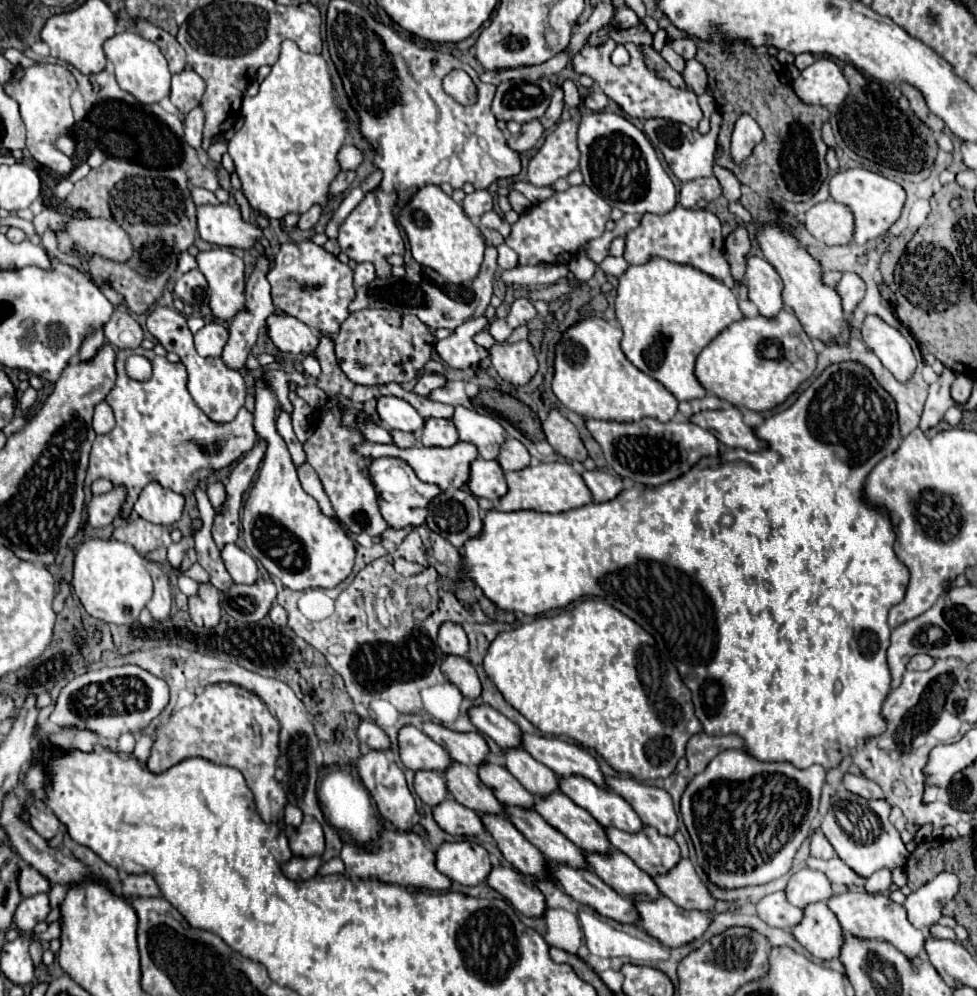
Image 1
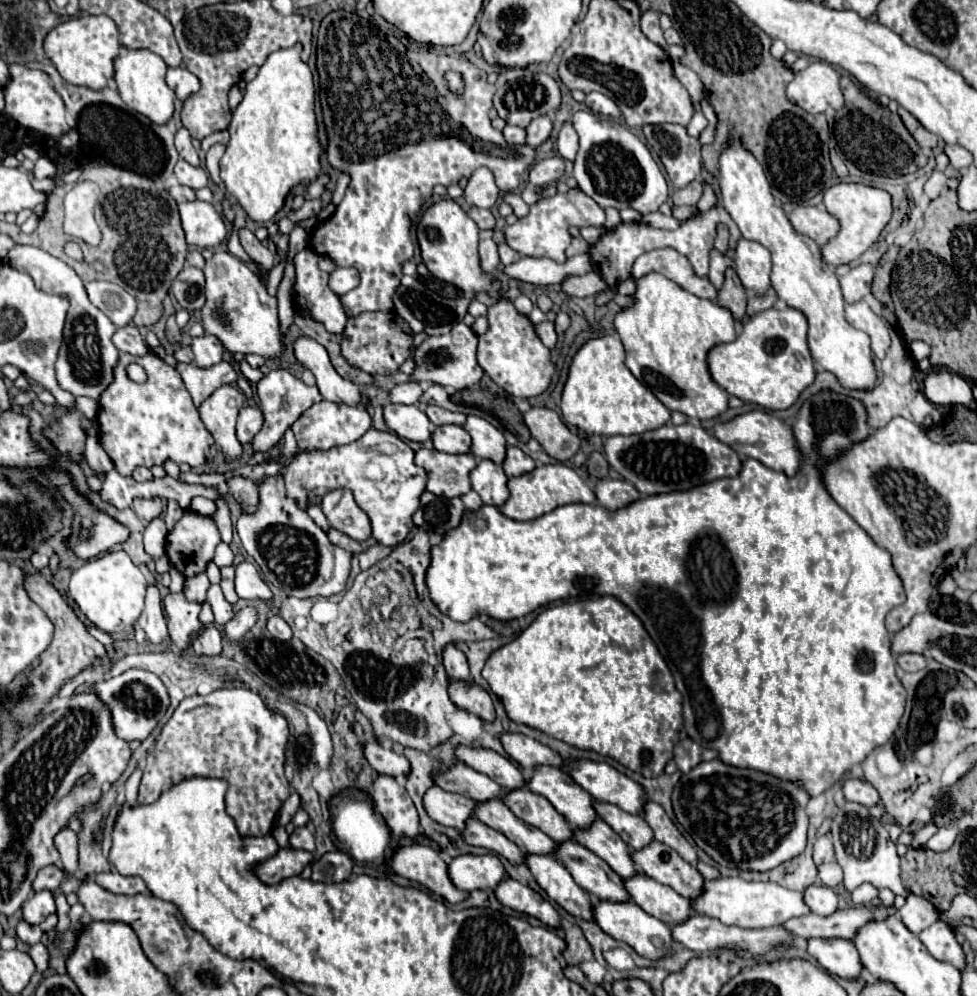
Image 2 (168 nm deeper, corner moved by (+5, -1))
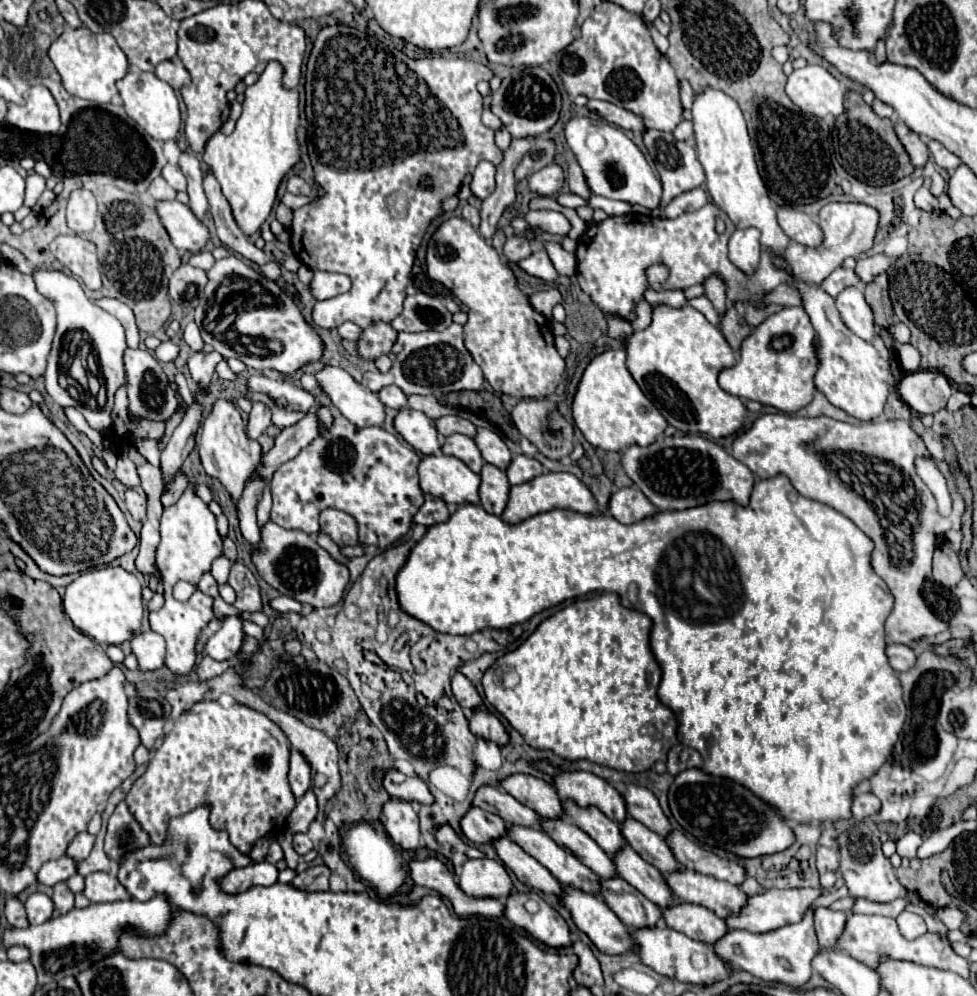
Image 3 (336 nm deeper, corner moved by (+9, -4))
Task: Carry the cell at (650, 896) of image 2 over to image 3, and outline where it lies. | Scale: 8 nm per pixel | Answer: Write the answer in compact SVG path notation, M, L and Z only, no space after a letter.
M679 902L673 908L663 908L665 924L677 932L683 932L685 936L699 940L703 944L715 944L729 932L725 920L715 916L703 906Z

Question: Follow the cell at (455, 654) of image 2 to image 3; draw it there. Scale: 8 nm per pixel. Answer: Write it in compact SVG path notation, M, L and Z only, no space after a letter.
M457 672L455 676L453 676L453 694L455 694L455 698L457 698L457 702L461 704L461 708L467 708L467 710L477 710L481 704L483 704L483 700L481 700L481 696L477 694L477 690L473 688L473 684L469 684L469 680L461 674L461 672Z

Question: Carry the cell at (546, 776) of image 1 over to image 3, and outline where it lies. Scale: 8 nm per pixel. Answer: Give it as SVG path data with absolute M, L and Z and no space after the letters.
M563 802L563 808L567 816L583 830L587 832L609 856L615 856L625 846L625 838L621 834L619 824L609 820L607 816L601 816L597 808L579 808L573 802Z

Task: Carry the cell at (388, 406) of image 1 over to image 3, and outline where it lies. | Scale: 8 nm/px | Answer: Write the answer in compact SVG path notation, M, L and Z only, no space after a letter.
M411 408L401 410L395 418L395 428L423 456L433 456L441 452L441 440L435 422L423 412Z

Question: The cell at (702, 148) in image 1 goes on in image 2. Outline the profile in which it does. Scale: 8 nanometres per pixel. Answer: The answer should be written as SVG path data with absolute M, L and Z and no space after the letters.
M645 125L643 135L659 155L675 187L685 187L701 175L701 143L681 125Z

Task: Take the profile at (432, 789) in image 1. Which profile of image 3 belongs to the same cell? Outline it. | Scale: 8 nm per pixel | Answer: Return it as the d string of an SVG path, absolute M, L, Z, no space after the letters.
M471 808L461 818L461 828L465 836L475 844L495 842L509 834L509 824L501 816L485 812L481 808Z

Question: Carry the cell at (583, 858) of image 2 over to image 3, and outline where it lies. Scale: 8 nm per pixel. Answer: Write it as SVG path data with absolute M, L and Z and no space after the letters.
M623 878L601 880L601 894L627 928L653 928L663 922L663 910Z

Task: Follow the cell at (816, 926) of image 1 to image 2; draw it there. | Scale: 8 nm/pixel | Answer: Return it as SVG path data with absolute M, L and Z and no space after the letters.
M817 937L807 939L807 951L819 961L823 969L839 977L857 977L861 973L859 953L851 941L821 941Z

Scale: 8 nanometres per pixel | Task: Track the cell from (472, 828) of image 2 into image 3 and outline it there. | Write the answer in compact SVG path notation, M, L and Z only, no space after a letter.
M499 838L495 842L495 850L499 854L499 858L503 860L503 864L515 872L515 876L535 888L541 890L545 894L553 894L557 898L563 896L563 886L561 882L543 866L539 864L531 854L527 854L521 846L517 846L513 840L509 838Z

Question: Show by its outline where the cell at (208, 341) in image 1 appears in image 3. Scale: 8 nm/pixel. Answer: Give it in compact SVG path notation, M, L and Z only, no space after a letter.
M195 352L195 354L191 354L191 358L187 362L189 370L191 370L191 378L199 384L203 394L209 390L209 384L211 384L211 378L215 374L215 366L219 360L223 360L223 358L217 352L211 352L211 354Z

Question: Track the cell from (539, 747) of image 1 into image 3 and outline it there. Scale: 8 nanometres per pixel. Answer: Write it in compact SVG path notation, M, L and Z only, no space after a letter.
M631 784L631 786L627 786L627 792L623 792L623 796L627 800L631 818L639 820L641 824L645 824L647 828L651 828L653 832L657 832L663 838L669 836L671 824L669 824L667 816L663 814L659 800L655 798L655 794L651 790Z

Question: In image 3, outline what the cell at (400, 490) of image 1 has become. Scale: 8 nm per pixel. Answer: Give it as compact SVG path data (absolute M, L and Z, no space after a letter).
M337 414L329 432L317 436L313 444L273 472L271 522L281 528L303 530L309 536L315 536L321 510L337 508L357 520L361 544L387 548L407 534L413 514L421 508L423 492L417 474L419 462L421 456L403 446L387 430L377 426L361 430Z

